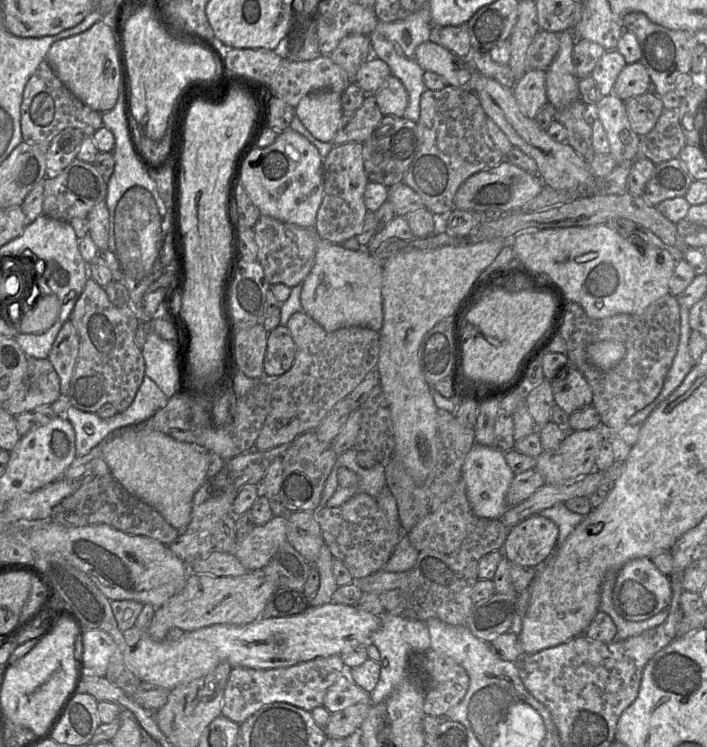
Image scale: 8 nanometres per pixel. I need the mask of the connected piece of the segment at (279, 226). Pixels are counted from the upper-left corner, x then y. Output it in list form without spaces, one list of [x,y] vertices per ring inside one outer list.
[[[260,215],[253,231],[258,248],[257,261],[264,270],[267,282],[270,285],[284,284],[289,288],[302,284],[313,267],[321,241],[315,228],[304,228]]]

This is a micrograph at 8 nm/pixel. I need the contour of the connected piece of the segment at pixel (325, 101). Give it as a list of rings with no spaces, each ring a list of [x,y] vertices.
[[[332,91],[311,92],[300,100],[295,114],[316,139],[332,142],[343,116],[342,96]]]

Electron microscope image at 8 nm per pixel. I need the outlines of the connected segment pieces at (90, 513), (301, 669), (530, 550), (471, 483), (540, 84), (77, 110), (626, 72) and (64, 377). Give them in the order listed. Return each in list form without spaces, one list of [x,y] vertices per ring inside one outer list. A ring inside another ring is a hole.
[[[111,474],[96,476],[81,485],[63,500],[50,517],[51,521],[66,527],[106,524],[127,534],[153,538],[170,545],[180,535],[154,508],[131,495]]]
[[[341,655],[316,657],[290,667],[274,669],[232,668],[224,691],[221,714],[241,724],[265,705],[286,702],[311,712],[322,706],[327,689],[342,675],[346,666]]]
[[[535,514],[510,529],[501,551],[511,563],[537,568],[553,553],[558,535],[552,520]]]
[[[475,443],[464,460],[461,477],[466,485],[471,509],[477,518],[500,519],[508,508],[506,494],[515,474],[508,466],[504,453],[495,446]]]
[[[529,69],[512,90],[521,112],[533,119],[548,103],[545,70]]]
[[[45,59],[25,85],[20,112],[22,138],[27,143],[49,144],[58,133],[67,128],[78,128],[86,136],[91,136],[103,126],[102,113],[80,101],[57,77]]]
[[[640,61],[626,64],[618,75],[611,94],[623,101],[642,95],[649,90],[650,80],[646,67]]]
[[[68,320],[60,329],[49,352],[48,360],[60,378],[61,395],[67,395],[69,383],[77,362],[79,351],[78,333]]]

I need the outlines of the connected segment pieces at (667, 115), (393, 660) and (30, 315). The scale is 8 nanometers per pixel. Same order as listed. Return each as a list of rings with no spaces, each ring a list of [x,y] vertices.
[[[678,108],[664,109],[654,128],[639,136],[638,156],[659,164],[677,158],[685,145]]]
[[[387,611],[379,616],[380,624],[371,635],[371,642],[379,650],[381,671],[376,687],[370,693],[371,704],[377,704],[386,699],[396,686],[408,676],[410,660],[431,649],[430,634],[425,622],[397,616]]]
[[[41,293],[35,298],[33,304],[26,303],[21,314],[19,330],[26,334],[42,334],[49,330],[59,316],[61,303],[54,294]]]

